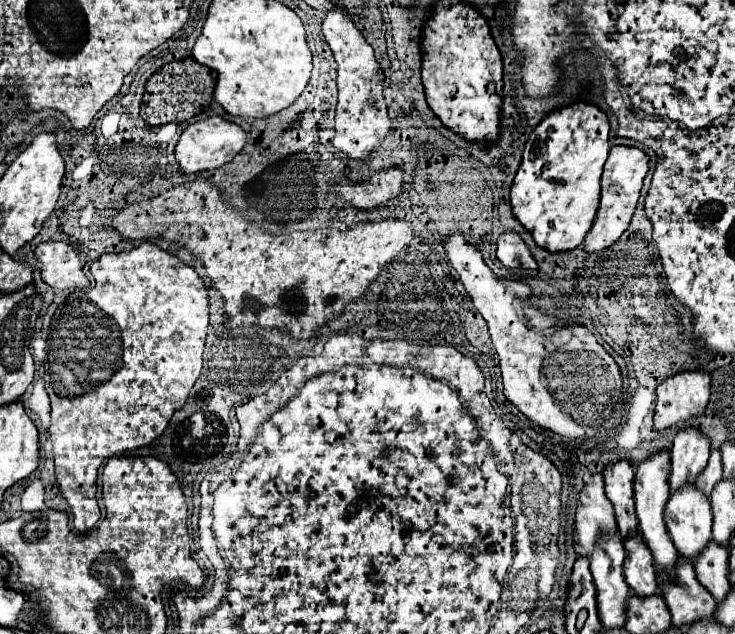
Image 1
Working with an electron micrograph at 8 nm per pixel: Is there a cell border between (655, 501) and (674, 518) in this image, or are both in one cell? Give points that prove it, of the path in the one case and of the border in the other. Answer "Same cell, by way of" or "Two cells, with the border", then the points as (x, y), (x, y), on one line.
Two cells, with the border (672, 490), (669, 500), (665, 505), (664, 520), (667, 531), (677, 548), (679, 557)

